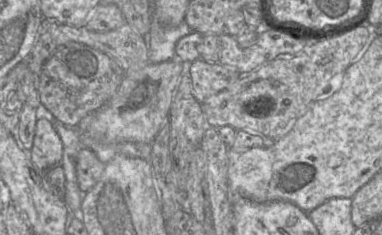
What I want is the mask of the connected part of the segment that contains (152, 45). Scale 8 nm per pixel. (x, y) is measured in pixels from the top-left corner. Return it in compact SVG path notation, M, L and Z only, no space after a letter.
M152 19L151 29L147 40L148 61L153 64L176 59L175 47L177 42L193 30L182 22L176 27L165 27Z

